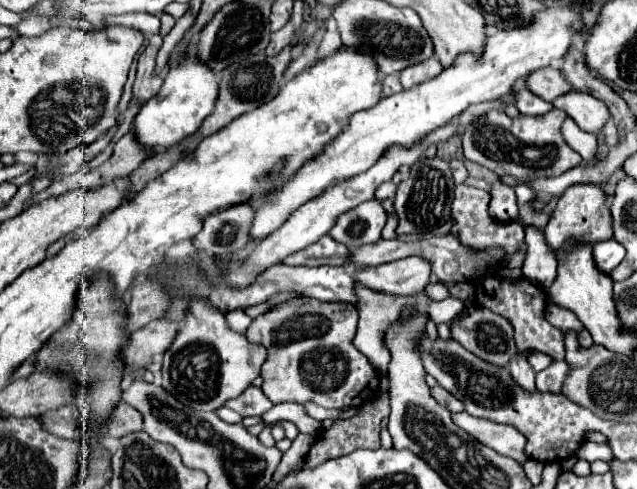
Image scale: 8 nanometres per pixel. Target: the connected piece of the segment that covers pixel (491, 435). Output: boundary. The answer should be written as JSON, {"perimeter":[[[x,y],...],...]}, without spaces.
{"perimeter":[[[466,412],[460,414],[452,414],[452,420],[466,430],[470,436],[474,436],[478,442],[482,442],[484,446],[496,450],[502,456],[508,456],[512,460],[516,460],[518,464],[524,464],[528,460],[524,446],[526,446],[526,438],[514,430],[514,426],[506,426],[506,424],[496,424],[484,418],[476,418],[470,416]]]}

